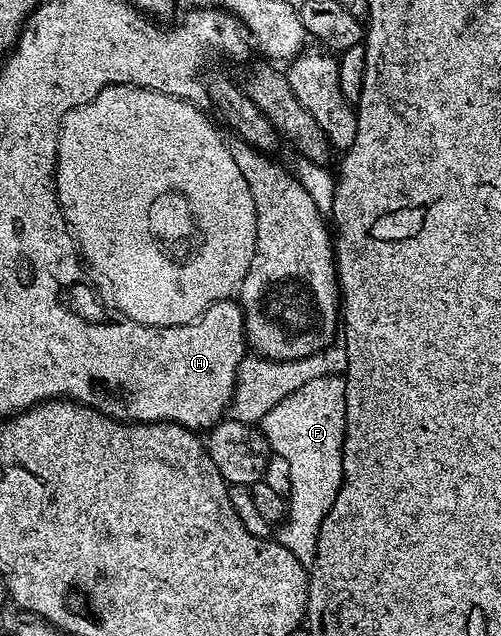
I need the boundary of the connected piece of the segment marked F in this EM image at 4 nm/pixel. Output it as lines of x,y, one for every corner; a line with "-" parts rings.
327,376
308,380
304,388
292,392
272,412
262,417
260,429
270,441
271,451
277,452
288,460
288,468
292,476
290,493
288,495
288,517
279,525
276,541
288,548
303,564
313,563
318,551
318,533
324,516
332,508
338,498
344,476
344,440
346,439
346,379
342,376

